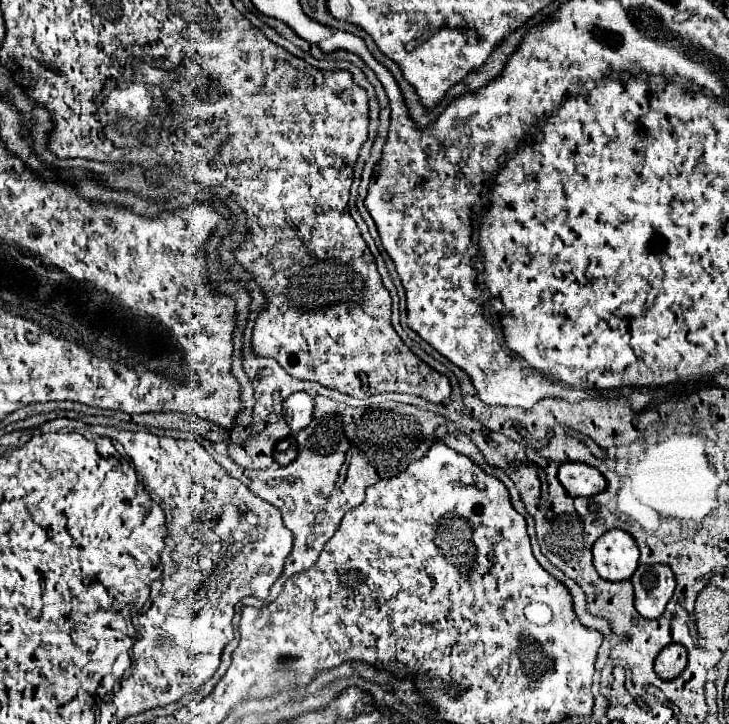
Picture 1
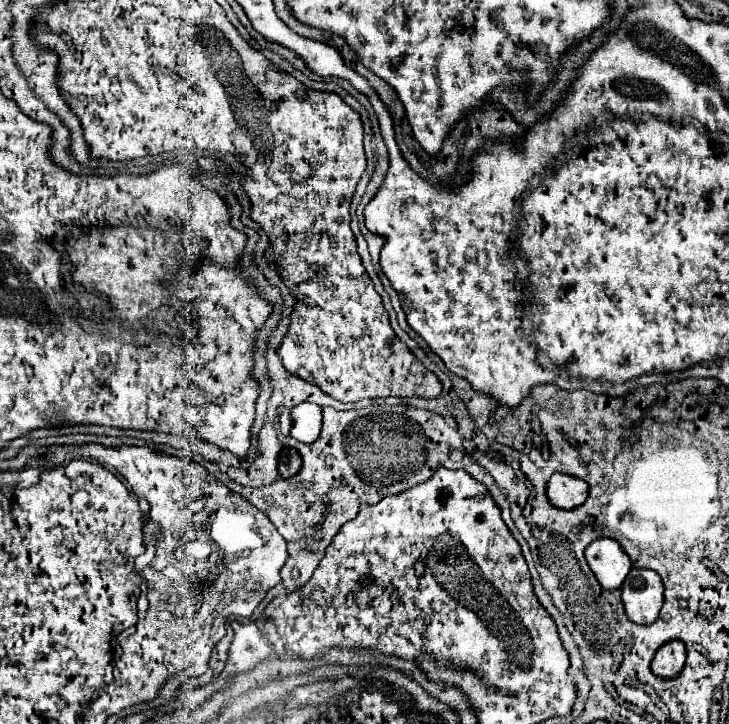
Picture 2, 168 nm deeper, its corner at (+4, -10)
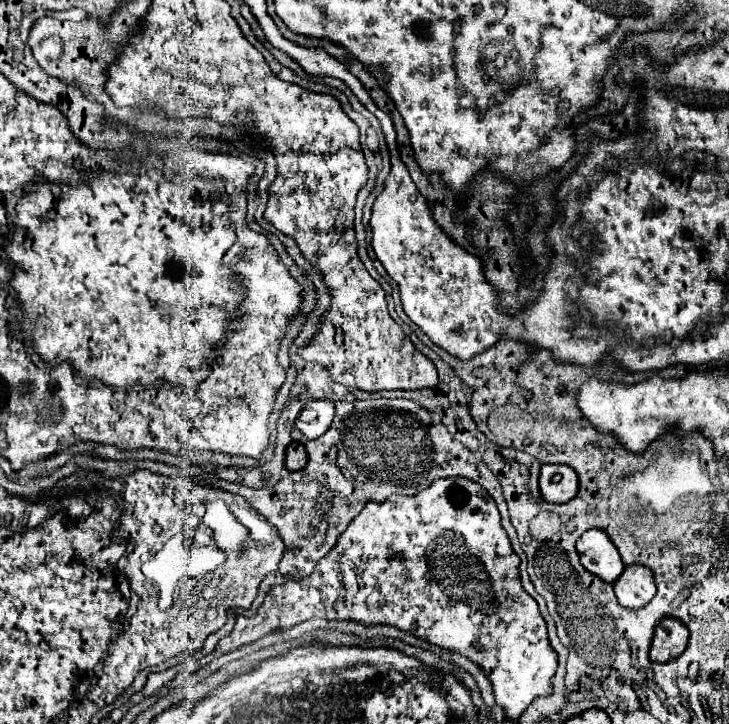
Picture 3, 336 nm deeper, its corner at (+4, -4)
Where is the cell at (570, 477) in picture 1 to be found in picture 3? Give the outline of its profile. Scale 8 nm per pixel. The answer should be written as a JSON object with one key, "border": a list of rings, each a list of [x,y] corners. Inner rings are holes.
{"border":[[[543,465],[539,475],[539,491],[547,503],[567,503],[579,491],[577,473],[567,465]],[[555,473],[563,475],[559,483],[551,483],[551,477]]]}

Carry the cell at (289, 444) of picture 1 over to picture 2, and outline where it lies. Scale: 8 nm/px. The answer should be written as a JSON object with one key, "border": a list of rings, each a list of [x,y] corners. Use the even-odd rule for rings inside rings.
{"border":[[[285,449],[279,455],[279,475],[293,477],[301,469],[301,455],[295,449]]]}

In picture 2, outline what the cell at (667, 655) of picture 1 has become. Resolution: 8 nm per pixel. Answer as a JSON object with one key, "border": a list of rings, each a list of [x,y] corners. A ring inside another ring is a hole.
{"border":[[[669,641],[655,653],[651,669],[661,679],[673,679],[683,671],[683,665],[685,665],[685,645],[681,641]]]}

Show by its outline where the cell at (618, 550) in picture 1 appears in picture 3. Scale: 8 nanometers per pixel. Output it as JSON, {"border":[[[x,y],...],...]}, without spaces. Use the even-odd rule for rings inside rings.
{"border":[[[589,529],[577,541],[581,565],[599,579],[613,583],[625,569],[617,547],[603,529]]]}

